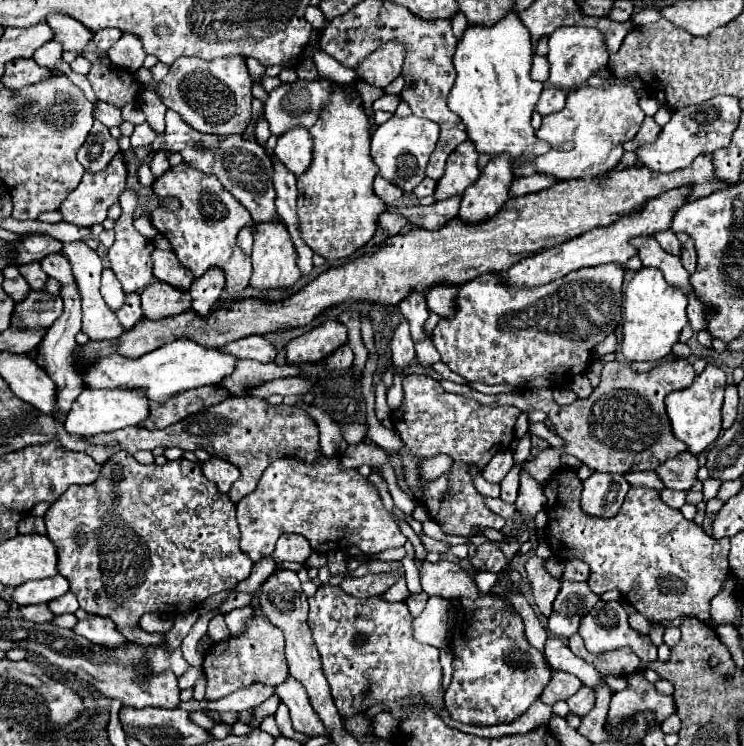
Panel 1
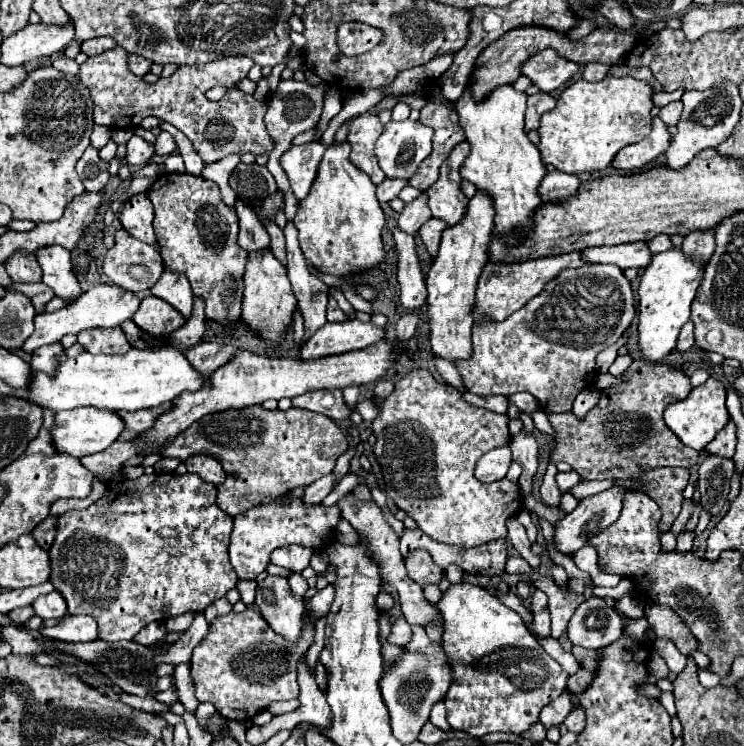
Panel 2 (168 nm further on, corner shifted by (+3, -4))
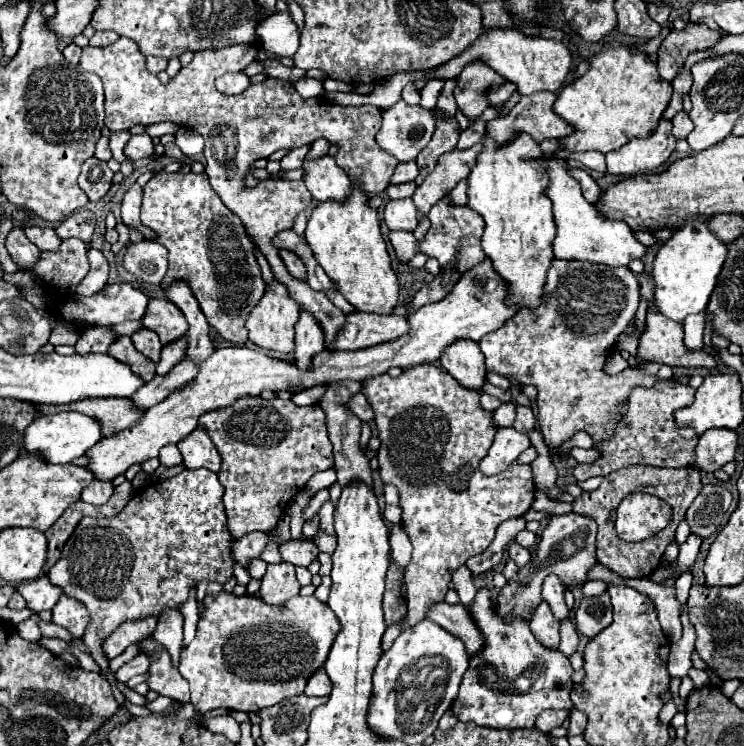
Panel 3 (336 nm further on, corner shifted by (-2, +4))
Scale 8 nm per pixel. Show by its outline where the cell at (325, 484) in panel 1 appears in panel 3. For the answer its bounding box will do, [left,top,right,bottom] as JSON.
[232,531,268,569]

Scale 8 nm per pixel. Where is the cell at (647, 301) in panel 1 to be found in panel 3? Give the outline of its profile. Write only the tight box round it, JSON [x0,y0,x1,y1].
[654,217,726,323]

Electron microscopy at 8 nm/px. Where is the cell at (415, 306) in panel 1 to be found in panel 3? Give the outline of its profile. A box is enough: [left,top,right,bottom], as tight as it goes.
[384,199,418,233]

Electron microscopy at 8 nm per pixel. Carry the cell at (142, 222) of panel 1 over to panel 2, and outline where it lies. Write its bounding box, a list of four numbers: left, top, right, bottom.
[119,194,155,245]

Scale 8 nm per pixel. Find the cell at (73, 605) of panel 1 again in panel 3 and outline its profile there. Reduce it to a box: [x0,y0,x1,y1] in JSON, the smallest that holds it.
[16,575,64,613]

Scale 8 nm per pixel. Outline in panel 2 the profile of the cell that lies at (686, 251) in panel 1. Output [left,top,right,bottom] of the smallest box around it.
[681,231,715,263]

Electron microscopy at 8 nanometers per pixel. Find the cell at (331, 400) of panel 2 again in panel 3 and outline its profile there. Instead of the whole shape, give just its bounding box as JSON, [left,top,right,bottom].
[348,393,374,421]

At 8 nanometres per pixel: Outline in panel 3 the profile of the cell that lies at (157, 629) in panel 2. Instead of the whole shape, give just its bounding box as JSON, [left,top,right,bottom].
[104,617,156,659]

